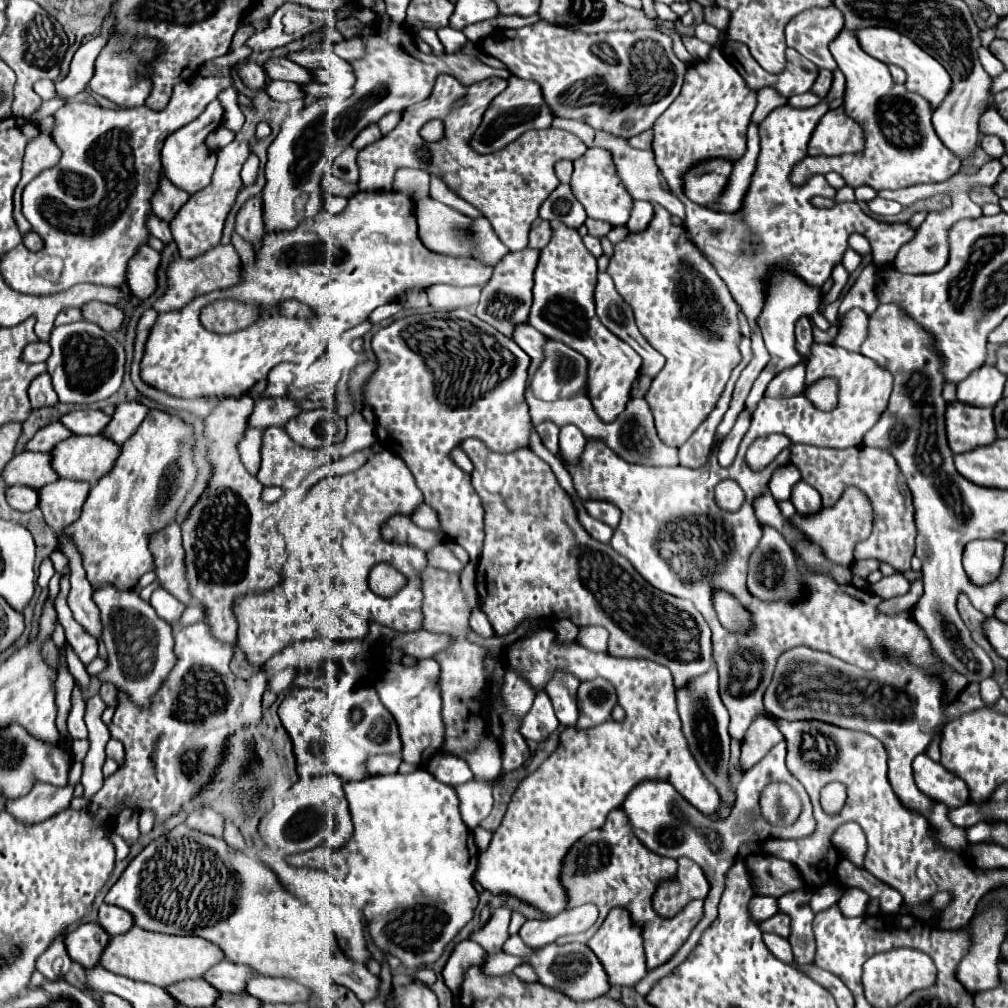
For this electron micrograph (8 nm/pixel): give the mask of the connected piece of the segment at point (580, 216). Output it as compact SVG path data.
M558 185L548 199L544 201L544 205L540 207L540 217L542 219L558 219L562 223L566 223L568 227L580 227L586 221L586 211L580 205L580 201L572 195L570 185Z

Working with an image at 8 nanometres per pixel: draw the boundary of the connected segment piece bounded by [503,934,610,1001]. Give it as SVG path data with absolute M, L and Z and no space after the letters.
M519 934L512 935L508 938L503 946L503 951L518 957L524 957L526 962L536 967L538 981L570 995L576 1001L584 999L596 999L600 995L606 995L610 989L608 983L608 973L604 971L602 963L596 959L592 949L582 943L568 943L568 945L546 945L542 949L534 950L524 944Z

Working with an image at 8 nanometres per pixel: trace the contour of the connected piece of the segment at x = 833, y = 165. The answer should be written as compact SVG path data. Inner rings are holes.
M842 29L830 43L830 51L838 69L846 77L846 113L856 119L866 133L866 149L854 155L840 157L806 157L792 171L792 183L802 183L812 173L836 171L844 177L846 185L860 187L868 185L880 189L902 189L916 183L938 183L950 179L960 169L960 159L940 141L932 127L930 103L910 93L904 85L892 81L888 67L878 59L864 53L856 33Z

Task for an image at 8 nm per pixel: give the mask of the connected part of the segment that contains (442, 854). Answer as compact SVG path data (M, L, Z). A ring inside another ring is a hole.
M416 769L414 773L406 773L406 775L402 775L402 773L392 773L392 775L374 775L374 777L366 777L366 779L356 781L356 783L350 781L350 783L344 785L344 791L346 791L346 799L348 799L348 803L350 803L350 813L352 813L352 821L354 821L354 835L352 835L352 839L348 841L348 845L346 845L344 849L336 849L336 851L324 847L324 849L328 851L326 857L324 857L324 861L322 861L322 857L320 857L320 849L312 849L312 851L308 851L308 853L298 853L298 855L288 855L286 861L288 861L290 865L294 865L294 867L322 869L322 871L330 873L330 875L338 881L338 885L340 885L342 889L346 889L346 891L350 893L352 899L349 899L349 903L341 903L341 909L328 911L326 924L328 925L329 934L334 933L336 939L338 939L338 935L336 935L336 931L334 931L334 917L336 917L336 913L342 915L342 913L346 911L346 907L356 905L356 907L360 907L360 911L364 913L364 917L366 917L366 921L368 921L368 929L370 929L370 935L372 935L374 943L376 943L378 947L382 947L382 951L384 951L386 955L392 953L392 955L400 957L400 961L402 961L406 967L410 967L410 969L418 969L420 965L426 965L426 963L436 961L436 959L442 955L446 943L450 943L452 937L472 919L474 909L476 909L476 905L478 905L478 893L476 893L476 889L474 889L474 885L472 885L472 877L474 877L476 863L478 863L478 849L476 849L476 845L474 845L472 831L464 825L464 821L462 821L462 817L460 817L460 799L458 799L458 795L456 795L456 789L450 787L450 785L444 785L444 783L436 781L436 777L434 777L432 773L428 773L426 769Z

